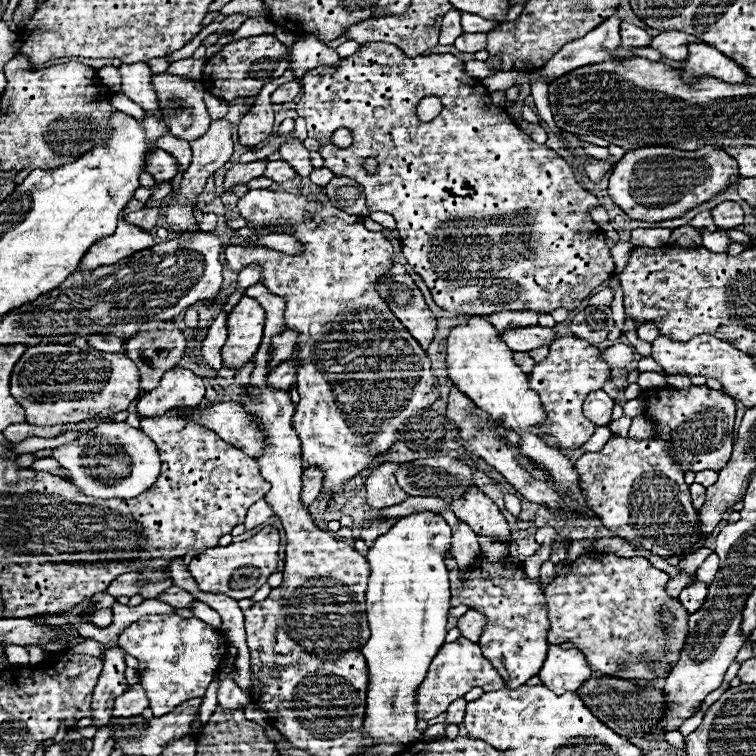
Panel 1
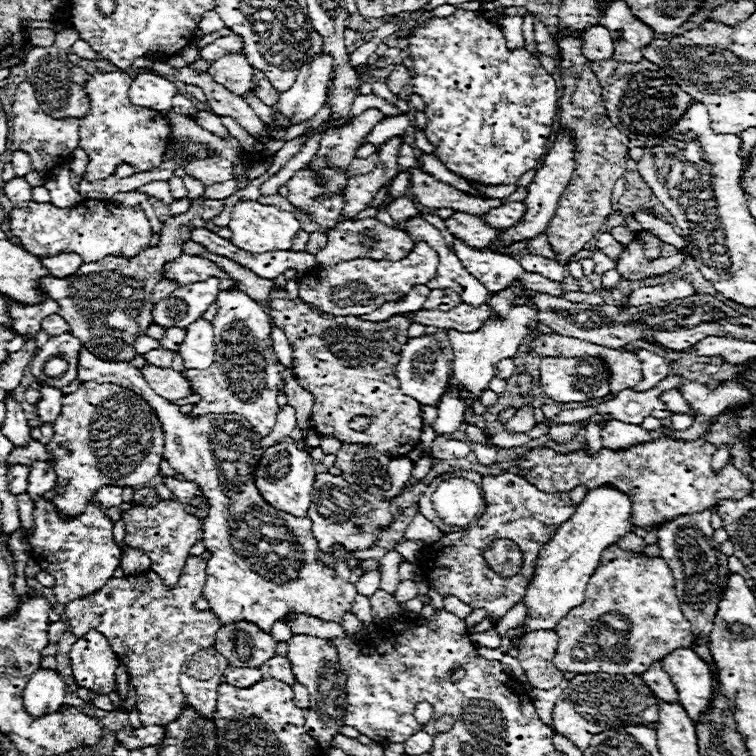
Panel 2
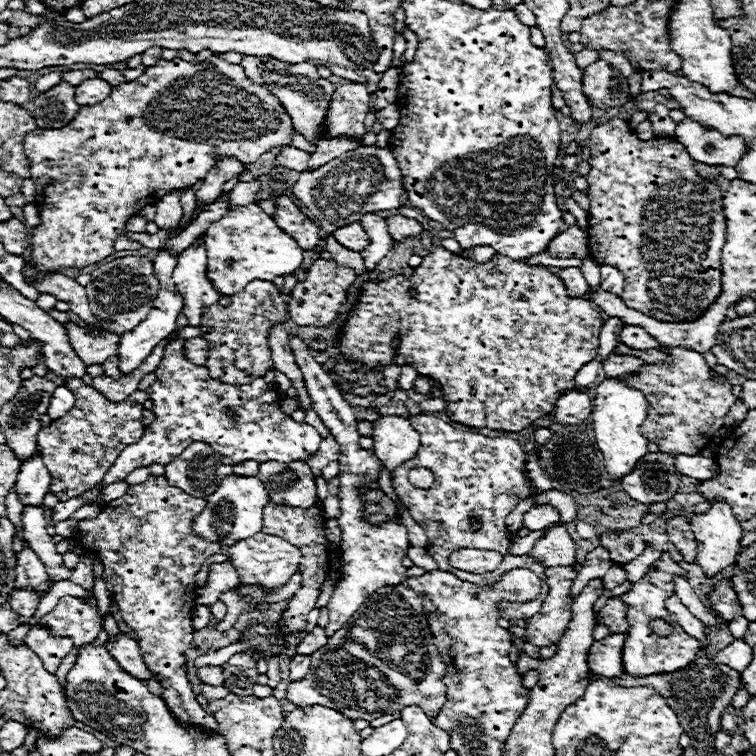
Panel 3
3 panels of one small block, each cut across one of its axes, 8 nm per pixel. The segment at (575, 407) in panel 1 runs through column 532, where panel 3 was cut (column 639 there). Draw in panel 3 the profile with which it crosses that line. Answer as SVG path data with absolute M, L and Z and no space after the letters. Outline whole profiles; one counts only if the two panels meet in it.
M660 348L670 360L644 364L638 372L618 376L622 382L640 390L648 402L648 416L640 426L640 434L658 444L668 454L700 454L712 440L714 432L724 426L724 416L738 400L732 394L732 384L724 374L714 372L700 352L684 348Z

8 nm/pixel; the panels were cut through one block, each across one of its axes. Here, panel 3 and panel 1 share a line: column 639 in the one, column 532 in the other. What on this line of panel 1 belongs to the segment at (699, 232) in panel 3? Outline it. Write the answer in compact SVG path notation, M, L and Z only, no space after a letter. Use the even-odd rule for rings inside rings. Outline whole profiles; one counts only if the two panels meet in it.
M372 42L358 48L356 54L338 60L334 66L316 66L310 72L302 76L302 90L304 96L300 98L296 112L298 116L306 118L308 122L308 136L322 142L322 158L324 166L332 170L336 176L346 176L356 180L366 194L366 206L370 212L388 212L396 218L396 230L402 236L402 252L412 266L416 274L422 276L426 286L432 292L434 302L448 312L454 314L470 314L470 316L488 316L492 312L504 312L508 308L512 310L532 310L532 312L552 312L558 306L564 306L568 310L574 310L580 306L584 298L590 296L590 292L600 286L604 280L608 280L614 274L614 262L606 244L606 236L600 230L600 226L590 218L590 208L598 206L598 198L586 192L574 178L572 168L546 144L534 142L528 134L524 134L518 124L508 116L508 112L500 106L494 106L490 100L490 94L482 86L478 78L470 78L464 70L464 62L460 62L452 54L430 54L430 56L416 56L408 58L400 48L392 44ZM426 96L438 96L442 100L442 112L432 122L420 122L416 116L416 106ZM348 128L352 132L352 144L348 148L336 148L330 138L334 130ZM374 158L378 162L378 168L374 174L368 174L364 170L364 160Z

